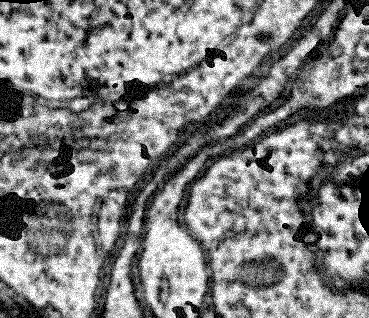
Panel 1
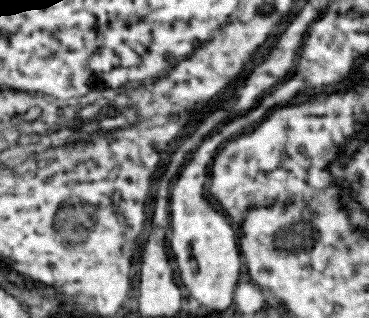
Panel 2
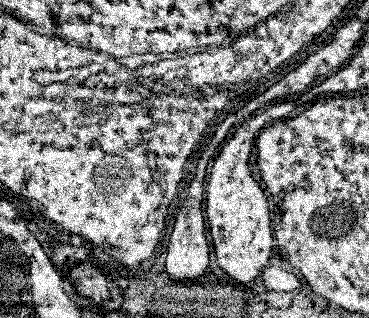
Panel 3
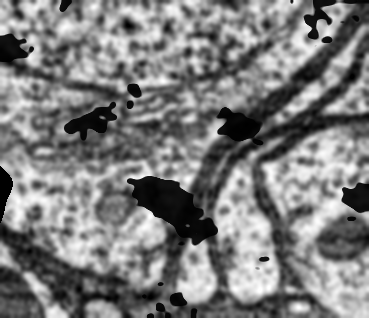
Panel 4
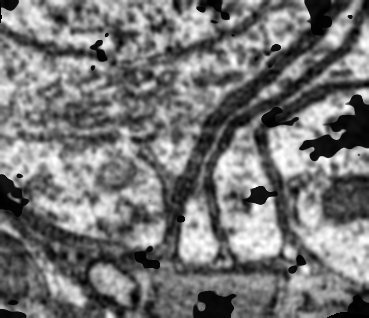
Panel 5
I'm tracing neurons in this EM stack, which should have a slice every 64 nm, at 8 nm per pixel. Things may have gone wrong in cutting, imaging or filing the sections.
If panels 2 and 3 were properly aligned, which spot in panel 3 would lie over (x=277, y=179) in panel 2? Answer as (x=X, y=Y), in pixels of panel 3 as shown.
(x=316, y=164)

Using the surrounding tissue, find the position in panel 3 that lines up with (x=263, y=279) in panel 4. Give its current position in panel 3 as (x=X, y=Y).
(x=258, y=251)

